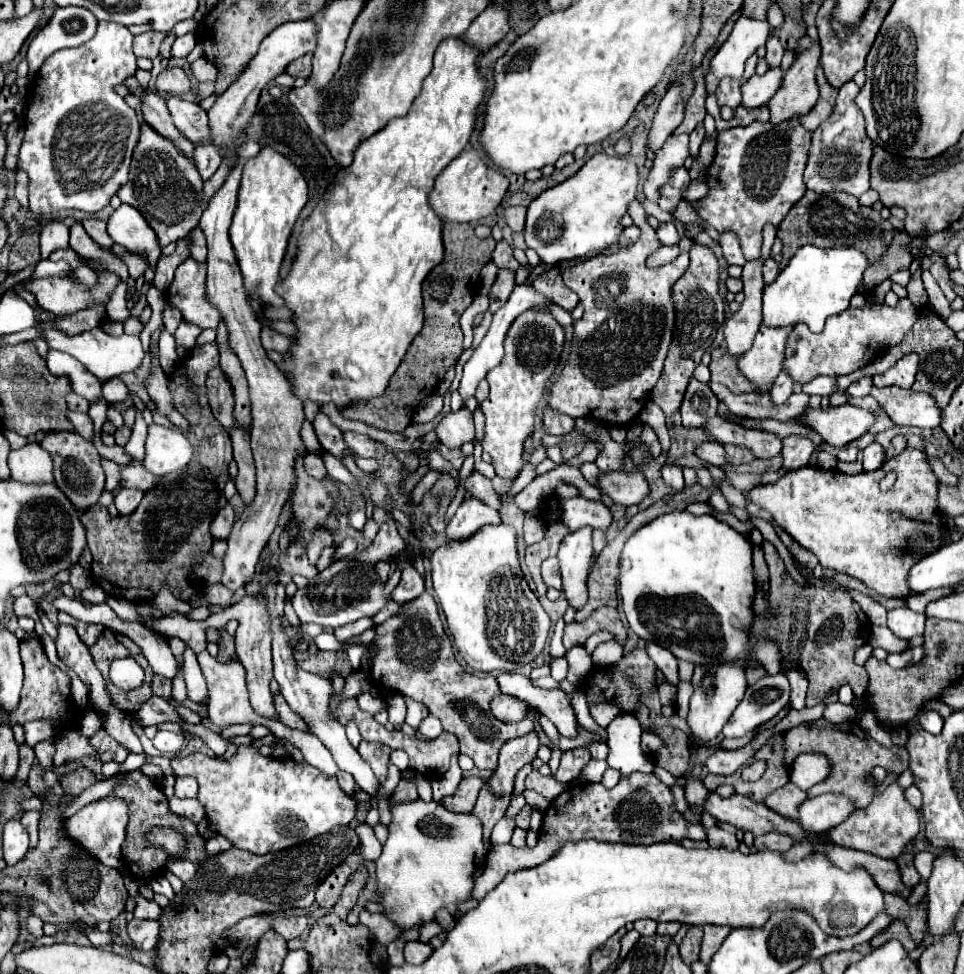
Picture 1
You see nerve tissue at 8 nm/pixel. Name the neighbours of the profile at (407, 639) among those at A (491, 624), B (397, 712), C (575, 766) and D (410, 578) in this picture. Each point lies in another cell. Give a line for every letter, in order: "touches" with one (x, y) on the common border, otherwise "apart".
A: touches (436, 600)
B: touches (393, 692)
C: touches (574, 748)
D: touches (415, 598)

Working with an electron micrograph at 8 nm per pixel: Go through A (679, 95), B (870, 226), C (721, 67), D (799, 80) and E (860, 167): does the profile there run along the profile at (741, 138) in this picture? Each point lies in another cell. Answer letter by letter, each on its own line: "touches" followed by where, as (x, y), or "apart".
A: apart
B: touches (791, 208)
C: apart
D: touches (782, 121)
E: touches (806, 162)

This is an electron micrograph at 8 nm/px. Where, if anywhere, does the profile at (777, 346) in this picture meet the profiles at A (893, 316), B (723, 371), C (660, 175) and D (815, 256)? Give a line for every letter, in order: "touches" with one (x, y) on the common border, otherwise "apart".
A: touches (784, 348)
B: touches (744, 376)
C: apart
D: touches (776, 326)

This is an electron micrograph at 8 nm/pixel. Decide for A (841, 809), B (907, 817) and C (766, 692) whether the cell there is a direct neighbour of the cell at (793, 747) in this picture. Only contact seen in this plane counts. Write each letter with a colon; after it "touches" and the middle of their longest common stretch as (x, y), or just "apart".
A: touches (837, 793)
B: touches (871, 798)
C: apart

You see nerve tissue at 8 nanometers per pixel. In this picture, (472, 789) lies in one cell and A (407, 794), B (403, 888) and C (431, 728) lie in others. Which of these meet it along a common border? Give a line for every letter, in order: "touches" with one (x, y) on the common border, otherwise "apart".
A: apart
B: touches (453, 811)
C: apart

